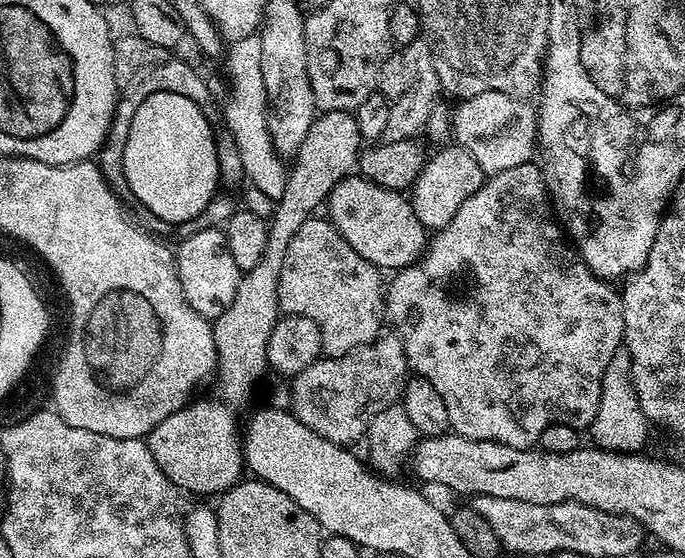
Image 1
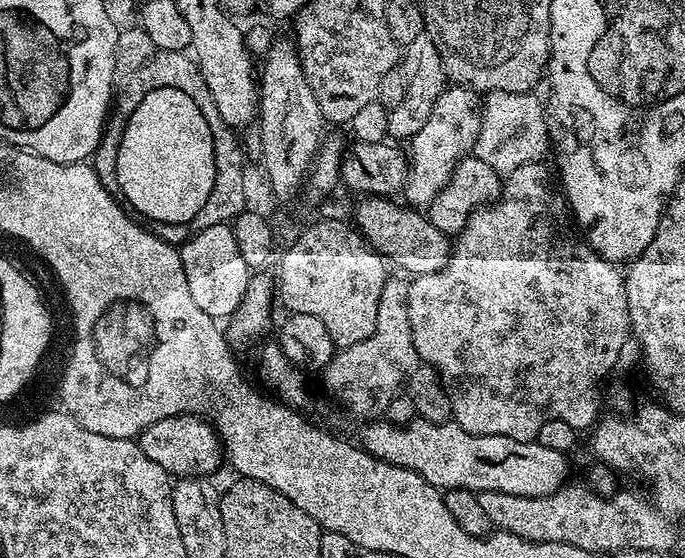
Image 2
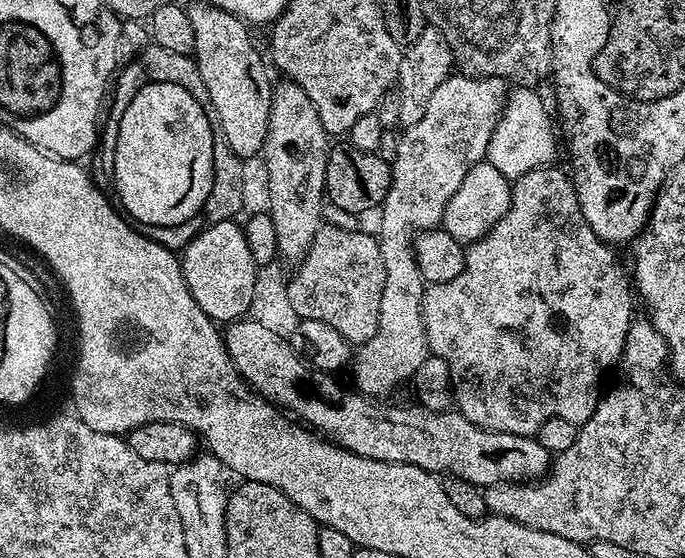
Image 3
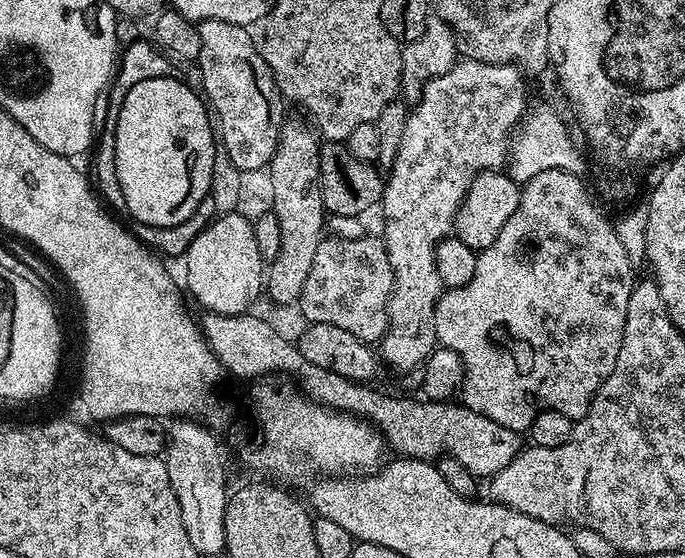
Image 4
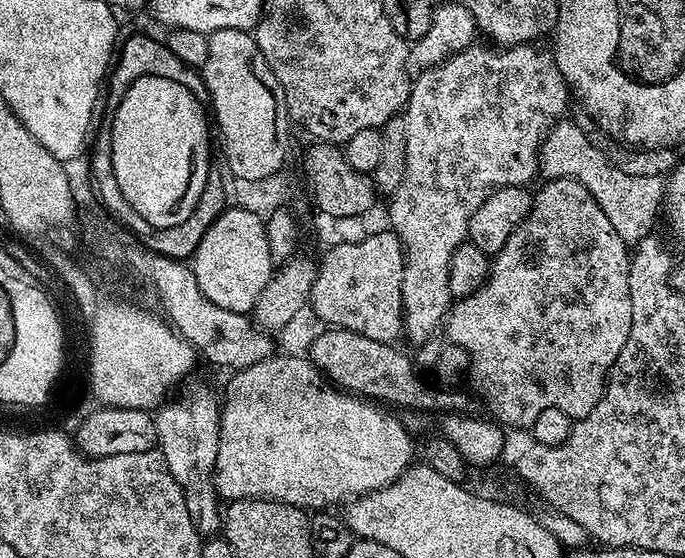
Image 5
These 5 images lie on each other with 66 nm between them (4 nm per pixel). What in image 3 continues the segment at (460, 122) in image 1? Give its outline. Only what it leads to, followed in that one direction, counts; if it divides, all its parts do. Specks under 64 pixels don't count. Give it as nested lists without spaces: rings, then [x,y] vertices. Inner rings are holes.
[[[532,86],[513,87],[504,97],[504,109],[494,126],[494,134],[490,134],[487,163],[513,182],[522,174],[535,168],[549,167],[555,161],[552,159],[556,156],[558,132],[554,127],[553,117],[552,120],[548,117],[548,108],[544,105],[543,98],[536,91]]]

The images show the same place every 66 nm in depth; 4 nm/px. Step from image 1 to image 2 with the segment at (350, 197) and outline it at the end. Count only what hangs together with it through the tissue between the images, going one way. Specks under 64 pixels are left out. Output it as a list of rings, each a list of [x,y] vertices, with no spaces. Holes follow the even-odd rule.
[[[365,196],[361,204],[354,208],[354,224],[368,245],[379,252],[385,261],[398,264],[415,278],[422,274],[434,274],[448,264],[453,245],[450,237],[442,234],[438,226],[434,226],[423,211],[383,196]],[[404,207],[404,208],[403,208]],[[356,216],[356,220],[355,220]]]

